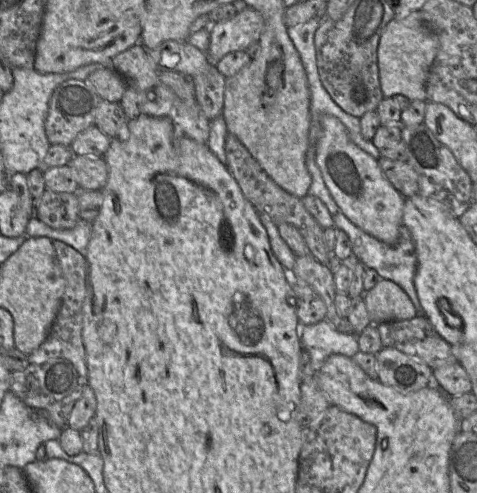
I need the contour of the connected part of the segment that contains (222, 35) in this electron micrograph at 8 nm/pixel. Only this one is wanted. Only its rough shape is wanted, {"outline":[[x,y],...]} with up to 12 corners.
{"outline":[[248,7],[226,22],[211,23],[207,56],[225,55],[259,43],[264,18]]}

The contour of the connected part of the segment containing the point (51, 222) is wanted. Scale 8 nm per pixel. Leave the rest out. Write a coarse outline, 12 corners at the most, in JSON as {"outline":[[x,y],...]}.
{"outline":[[45,189],[33,216],[53,229],[81,219],[76,193]]}

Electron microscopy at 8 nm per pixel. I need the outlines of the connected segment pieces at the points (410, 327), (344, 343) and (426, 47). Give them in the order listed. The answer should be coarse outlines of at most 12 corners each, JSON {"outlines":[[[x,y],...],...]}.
{"outlines":[[[425,316],[375,324],[384,348],[432,370],[457,359]],[[326,319],[301,325],[302,349],[314,374],[330,355],[351,358],[356,335],[335,330]],[[421,10],[385,27],[383,96],[426,101],[439,38]]]}

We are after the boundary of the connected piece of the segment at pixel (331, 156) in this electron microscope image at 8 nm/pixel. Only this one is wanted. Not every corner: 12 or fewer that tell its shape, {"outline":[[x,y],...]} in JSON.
{"outline":[[323,115],[315,160],[341,212],[396,244],[406,198]]}

